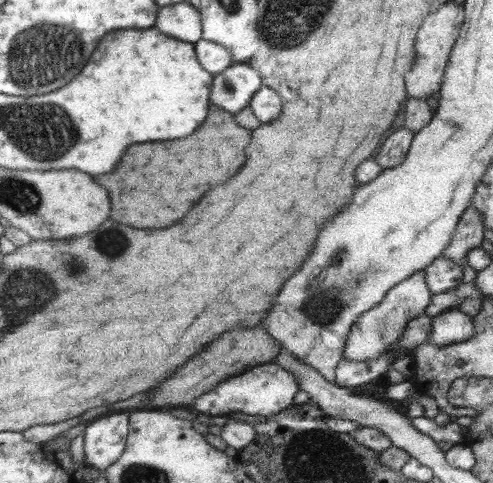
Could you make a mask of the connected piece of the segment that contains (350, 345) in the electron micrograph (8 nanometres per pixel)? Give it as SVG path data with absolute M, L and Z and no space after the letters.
M420 270L411 278L404 279L387 292L383 302L360 315L358 322L351 328L347 336L347 346L344 348L344 358L353 362L363 362L382 356L390 350L390 346L402 338L407 322L424 314L424 309L430 305L432 290L426 281L426 270Z

